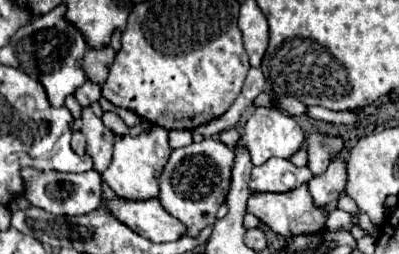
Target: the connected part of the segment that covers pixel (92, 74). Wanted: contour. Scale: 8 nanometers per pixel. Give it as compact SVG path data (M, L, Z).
M89 47L85 57L83 57L83 69L87 73L87 79L103 85L113 59L115 59L115 49L113 47L101 47L101 49Z

